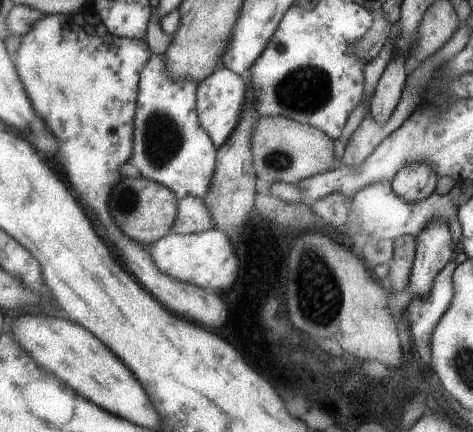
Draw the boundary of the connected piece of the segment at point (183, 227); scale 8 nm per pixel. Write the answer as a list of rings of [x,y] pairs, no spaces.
[[[187,196],[178,199],[177,219],[170,229],[170,234],[187,235],[199,233],[214,228],[214,220],[206,210],[204,200],[198,197]]]

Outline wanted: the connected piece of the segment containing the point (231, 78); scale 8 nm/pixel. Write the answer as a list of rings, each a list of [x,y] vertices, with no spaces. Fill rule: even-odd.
[[[219,67],[212,76],[202,80],[197,86],[197,111],[202,126],[209,132],[213,143],[219,149],[233,134],[234,128],[238,127],[244,104],[246,104],[246,86],[248,81],[243,75],[238,75],[225,67]]]

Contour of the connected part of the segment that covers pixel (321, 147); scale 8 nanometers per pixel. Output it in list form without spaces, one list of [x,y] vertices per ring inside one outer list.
[[[283,116],[259,117],[254,124],[250,144],[253,145],[254,168],[258,168],[258,178],[266,180],[268,184],[279,180],[297,185],[304,178],[342,166],[342,160],[336,159],[334,142],[325,132]]]

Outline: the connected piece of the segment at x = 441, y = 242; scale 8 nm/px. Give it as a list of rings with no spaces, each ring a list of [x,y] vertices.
[[[432,218],[416,237],[416,242],[416,254],[408,282],[409,293],[411,300],[414,296],[422,296],[426,300],[438,272],[456,256],[456,246],[444,218]]]

